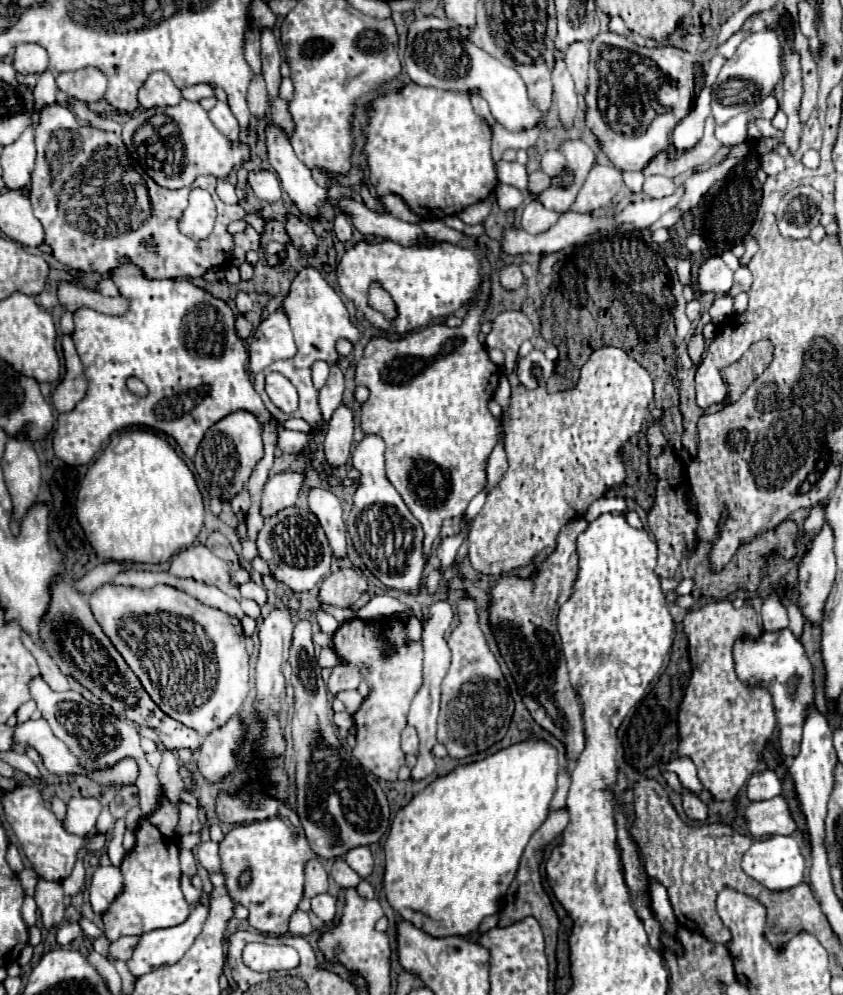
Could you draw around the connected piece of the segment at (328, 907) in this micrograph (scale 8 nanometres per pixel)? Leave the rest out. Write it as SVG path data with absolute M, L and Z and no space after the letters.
M320 893L311 899L311 910L318 918L324 919L326 923L334 921L336 907L334 907L334 897L330 893Z

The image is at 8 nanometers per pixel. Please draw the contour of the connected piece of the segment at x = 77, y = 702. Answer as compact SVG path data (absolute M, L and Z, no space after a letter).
M40 675L32 677L28 681L28 689L30 689L30 697L34 699L42 717L52 727L54 735L68 745L70 753L78 759L78 763L84 769L88 769L88 771L108 769L108 767L116 765L118 761L122 761L124 757L134 757L138 761L144 759L144 751L140 747L138 725L110 715L100 705L94 705L94 703L86 701L80 693L52 691Z

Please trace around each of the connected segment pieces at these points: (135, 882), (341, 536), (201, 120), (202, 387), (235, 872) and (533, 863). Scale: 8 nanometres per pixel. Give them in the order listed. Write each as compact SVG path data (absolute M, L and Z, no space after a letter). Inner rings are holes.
M164 791L158 795L158 807L148 817L142 817L136 829L136 845L122 859L120 871L124 877L122 891L102 913L104 933L108 941L122 935L142 935L160 927L174 927L186 921L186 901L180 889L180 861L178 861L178 803L166 799Z
M314 487L308 491L308 505L310 505L310 511L318 517L330 541L334 557L344 559L346 557L346 525L342 519L342 505L338 497L332 491Z
M182 99L174 107L142 109L124 123L122 139L128 153L142 169L166 189L188 187L198 175L226 177L232 167L242 165L250 157L250 147L244 143L230 143L210 121L208 113L196 101Z
M122 257L120 265L108 275L130 305L128 311L118 317L98 313L90 307L80 307L78 311L74 311L72 339L84 365L88 389L74 411L58 415L58 429L54 433L54 453L58 459L68 465L86 465L100 451L108 435L124 427L148 427L154 431L162 431L178 443L188 459L192 459L204 433L222 417L236 411L248 411L262 425L278 427L278 447L284 453L302 453L304 449L316 449L316 443L310 439L310 435L288 431L286 427L282 427L282 423L268 413L260 395L254 391L250 373L246 371L248 351L244 341L236 335L234 313L226 301L196 287L190 279L148 279L142 269L136 267L128 257ZM128 377L142 379L148 387L148 395L136 397L134 393L130 393L126 387Z
M274 817L238 825L230 833L226 833L226 839L220 843L226 891L232 901L242 903L248 909L248 923L260 933L286 935L288 919L296 911L304 893L304 865L314 857L314 853L308 849L304 835L300 835L298 839L294 839L292 835L294 829L290 829L282 819ZM246 867L252 869L252 883L242 889L238 885L238 877Z
M566 807L564 809L556 809L556 811L550 811L548 819L544 821L544 825L530 837L524 853L522 853L522 859L520 859L520 867L518 867L518 873L516 873L516 879L512 881L506 897L504 897L504 905L500 909L500 919L498 919L498 927L508 927L510 923L514 923L514 913L532 913L538 921L540 921L540 927L544 929L544 941L546 941L546 957L548 957L548 965L550 965L550 973L556 973L556 957L554 957L554 951L556 951L556 931L558 931L558 915L552 907L552 901L548 897L548 893L544 891L542 887L542 877L540 877L540 863L542 863L542 857L544 857L544 849L546 845L550 845L566 827L568 823L568 811Z

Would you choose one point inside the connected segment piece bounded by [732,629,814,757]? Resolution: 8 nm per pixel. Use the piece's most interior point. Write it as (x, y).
(776, 659)

